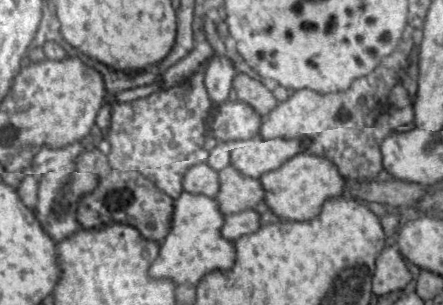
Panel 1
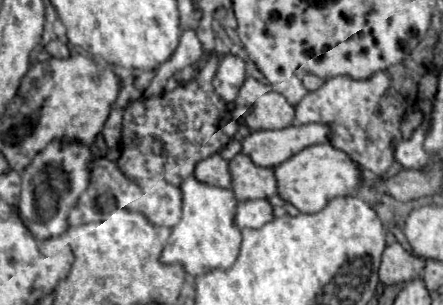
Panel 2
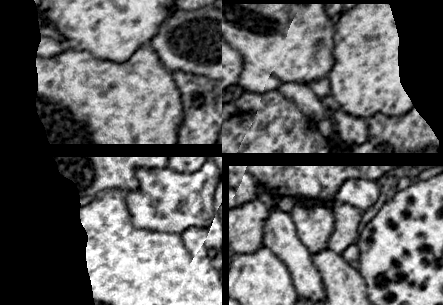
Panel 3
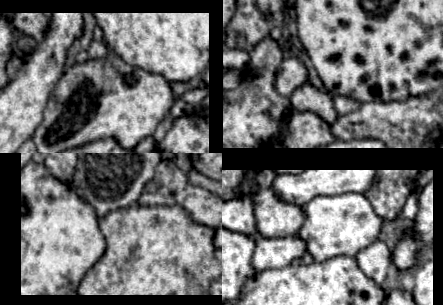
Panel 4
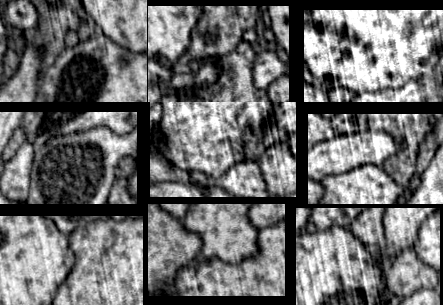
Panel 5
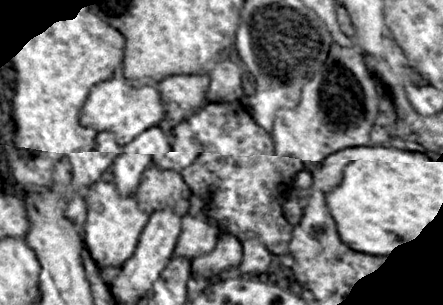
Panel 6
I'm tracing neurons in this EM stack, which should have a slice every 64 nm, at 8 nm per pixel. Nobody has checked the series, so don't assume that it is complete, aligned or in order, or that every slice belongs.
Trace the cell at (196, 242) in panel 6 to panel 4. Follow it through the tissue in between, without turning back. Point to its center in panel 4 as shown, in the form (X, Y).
(305, 130)

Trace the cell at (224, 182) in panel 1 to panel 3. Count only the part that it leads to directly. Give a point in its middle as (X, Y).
(243, 225)

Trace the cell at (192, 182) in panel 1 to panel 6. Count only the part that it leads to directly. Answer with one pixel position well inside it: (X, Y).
(150, 147)

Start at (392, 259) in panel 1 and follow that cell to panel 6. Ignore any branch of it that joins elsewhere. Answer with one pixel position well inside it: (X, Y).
(7, 218)

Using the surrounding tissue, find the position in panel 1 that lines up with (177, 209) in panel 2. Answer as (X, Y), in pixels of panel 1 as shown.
(172, 218)

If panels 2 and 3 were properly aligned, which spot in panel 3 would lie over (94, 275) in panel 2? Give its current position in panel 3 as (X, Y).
(106, 86)

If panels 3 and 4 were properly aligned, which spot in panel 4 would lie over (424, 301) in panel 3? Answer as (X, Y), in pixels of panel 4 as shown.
(407, 55)

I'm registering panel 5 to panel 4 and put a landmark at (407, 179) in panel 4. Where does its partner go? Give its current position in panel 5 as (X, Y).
(415, 148)

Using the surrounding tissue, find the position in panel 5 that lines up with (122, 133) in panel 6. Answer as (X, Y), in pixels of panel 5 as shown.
(246, 209)

